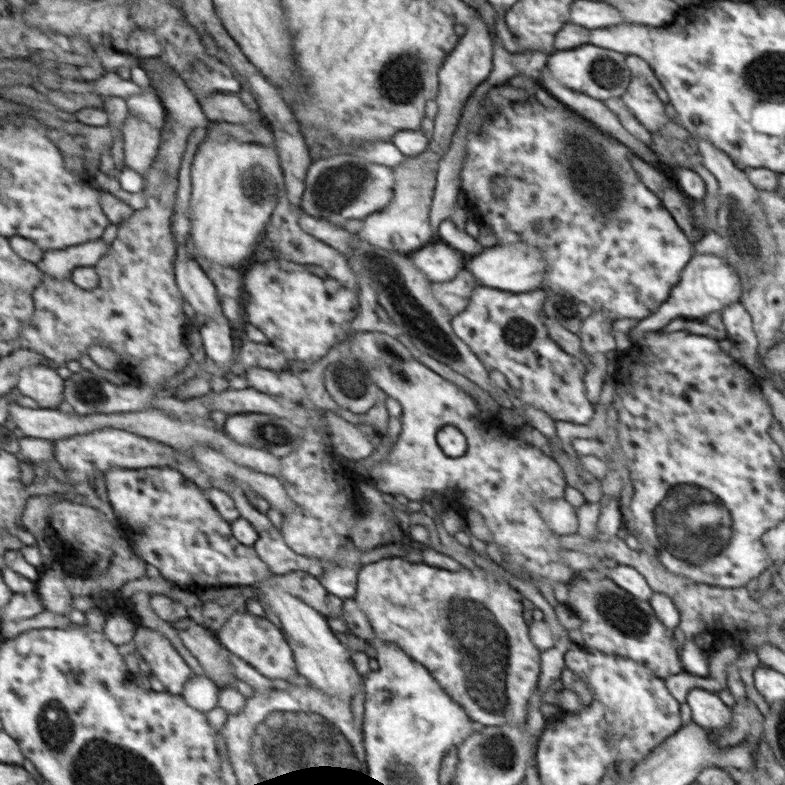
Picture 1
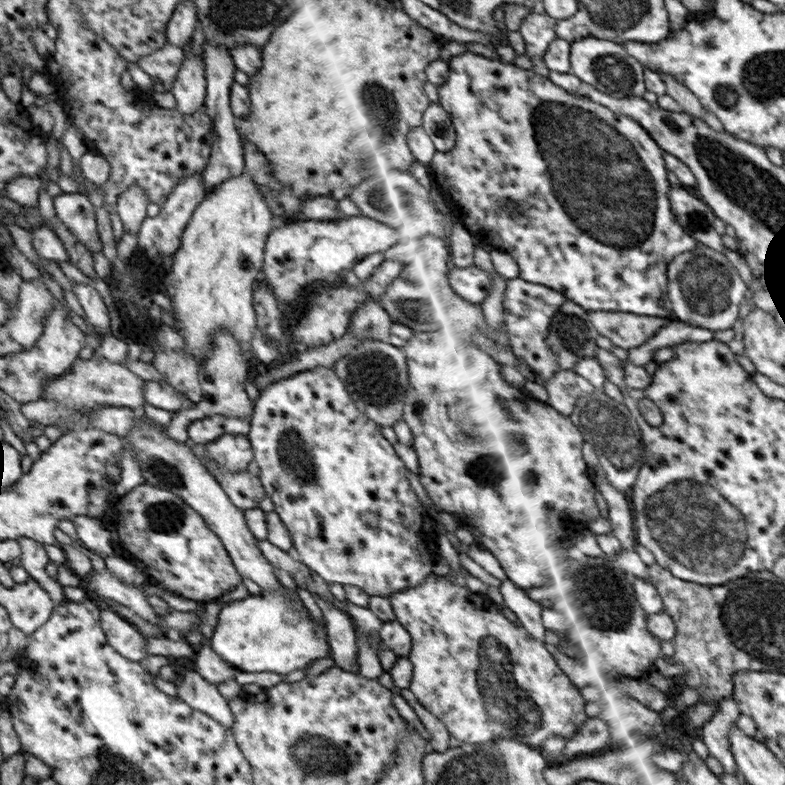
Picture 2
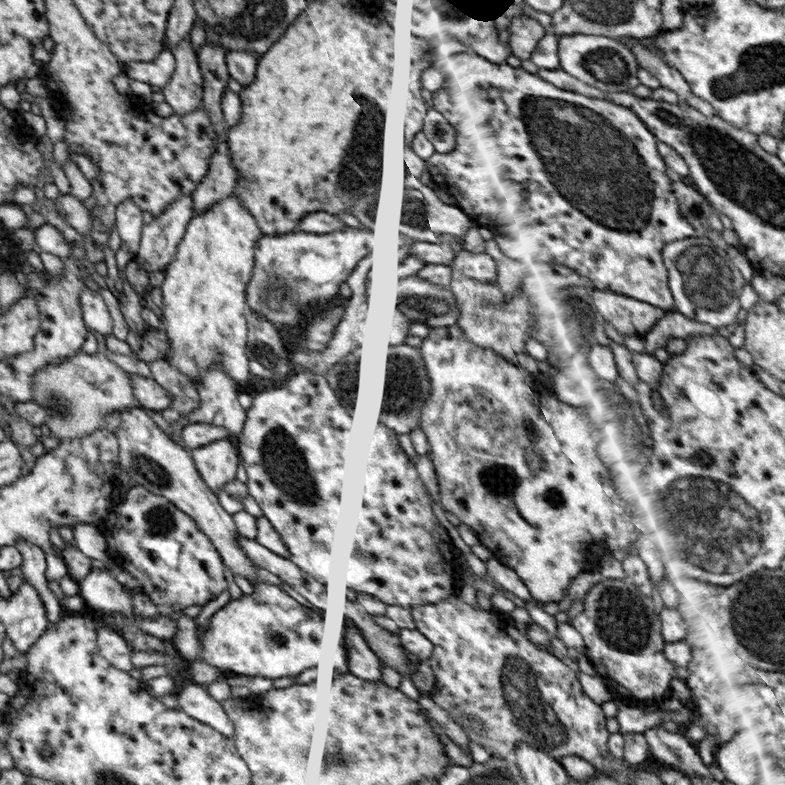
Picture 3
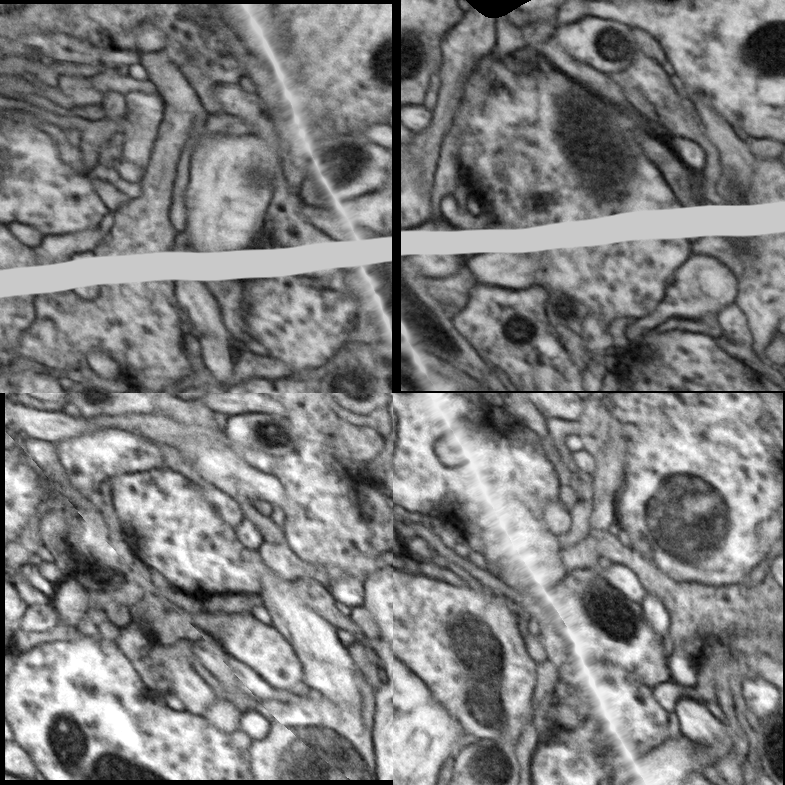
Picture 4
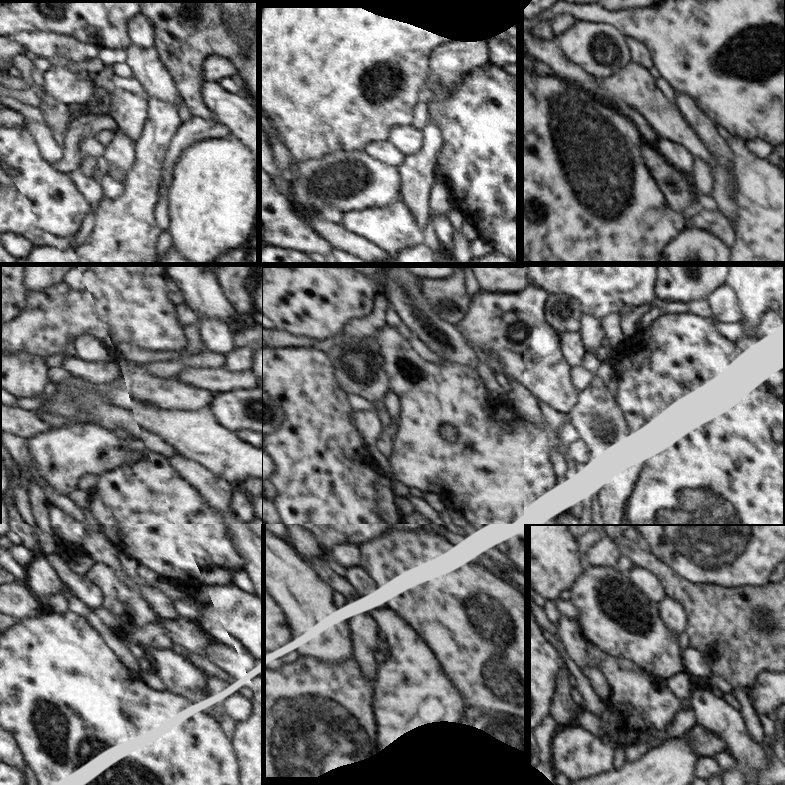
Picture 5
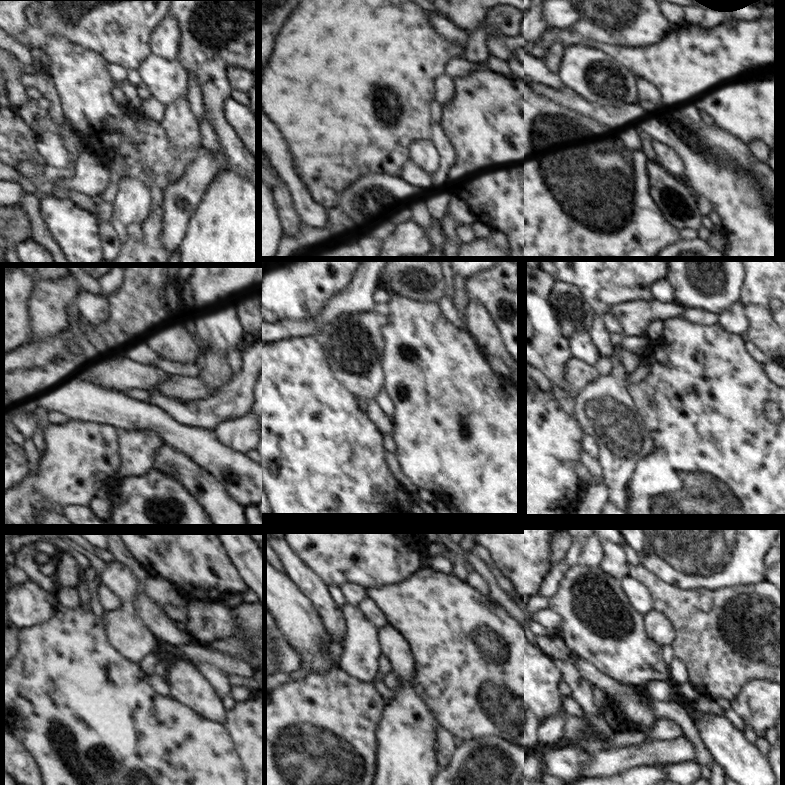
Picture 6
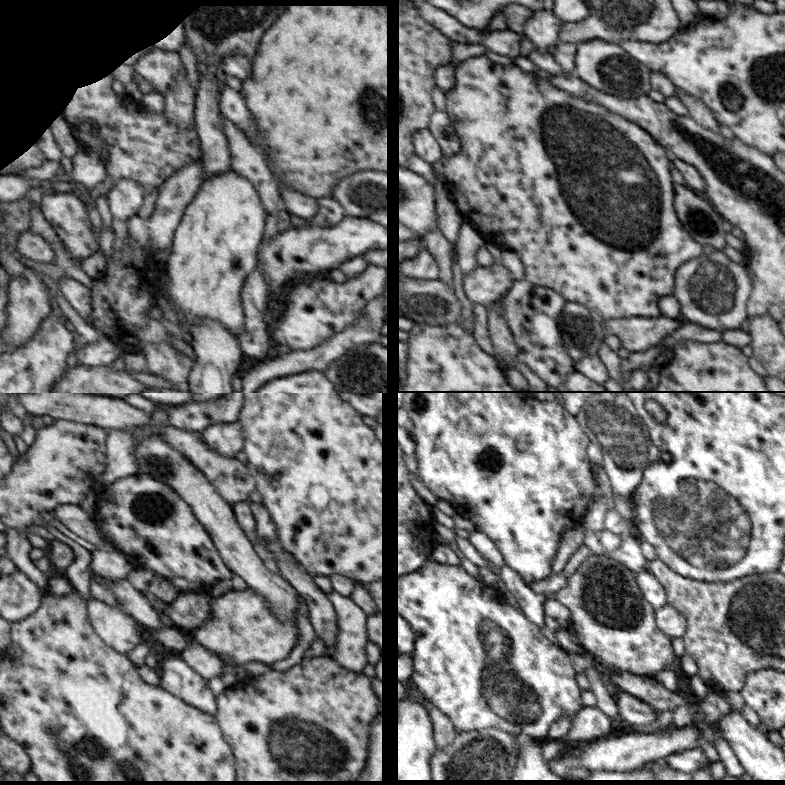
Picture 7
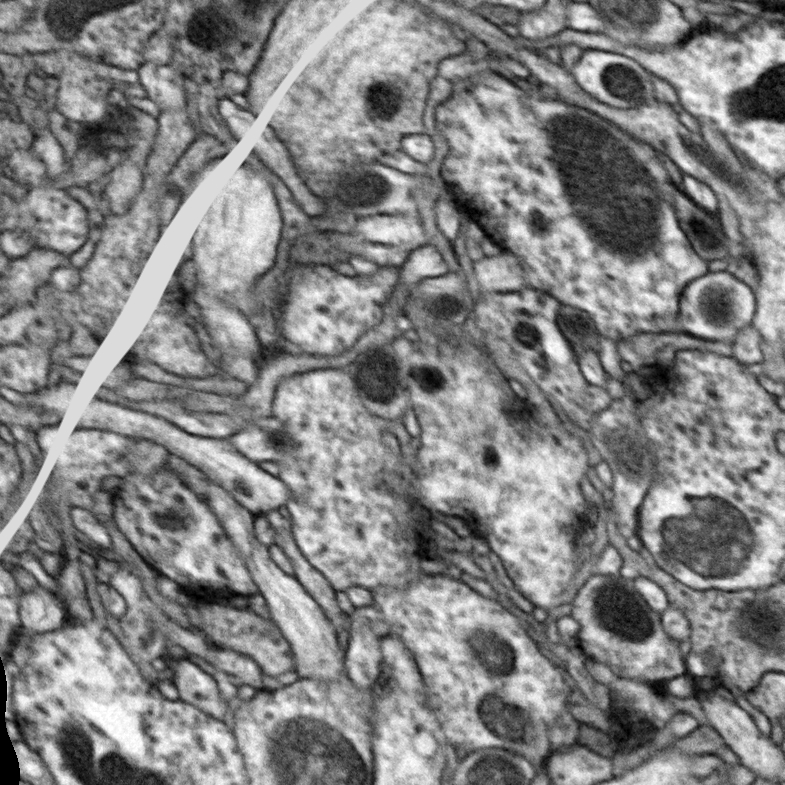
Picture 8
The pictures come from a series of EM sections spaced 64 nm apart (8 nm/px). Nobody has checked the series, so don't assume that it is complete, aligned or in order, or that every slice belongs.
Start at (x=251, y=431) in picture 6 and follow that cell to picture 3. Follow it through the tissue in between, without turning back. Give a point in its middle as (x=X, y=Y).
(x=220, y=464)

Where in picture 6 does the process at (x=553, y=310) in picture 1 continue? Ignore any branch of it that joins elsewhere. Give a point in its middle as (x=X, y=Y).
(x=576, y=313)

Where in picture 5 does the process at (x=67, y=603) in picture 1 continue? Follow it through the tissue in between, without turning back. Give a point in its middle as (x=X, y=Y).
(x=44, y=581)

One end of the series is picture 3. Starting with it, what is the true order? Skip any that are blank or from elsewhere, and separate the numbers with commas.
3, 2, 7, 6, 8, 5, 4, 1

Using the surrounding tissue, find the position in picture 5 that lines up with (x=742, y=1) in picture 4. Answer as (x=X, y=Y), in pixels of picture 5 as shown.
(x=724, y=4)

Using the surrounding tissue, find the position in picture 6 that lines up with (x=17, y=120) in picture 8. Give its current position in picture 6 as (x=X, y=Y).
(x=18, y=119)

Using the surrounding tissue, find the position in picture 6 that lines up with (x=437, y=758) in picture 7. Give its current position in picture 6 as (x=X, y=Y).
(x=435, y=770)

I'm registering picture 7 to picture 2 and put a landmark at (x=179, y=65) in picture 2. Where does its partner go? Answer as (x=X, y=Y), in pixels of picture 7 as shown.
(x=171, y=66)

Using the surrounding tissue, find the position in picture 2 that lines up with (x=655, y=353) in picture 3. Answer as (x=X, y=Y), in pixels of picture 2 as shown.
(x=650, y=363)

